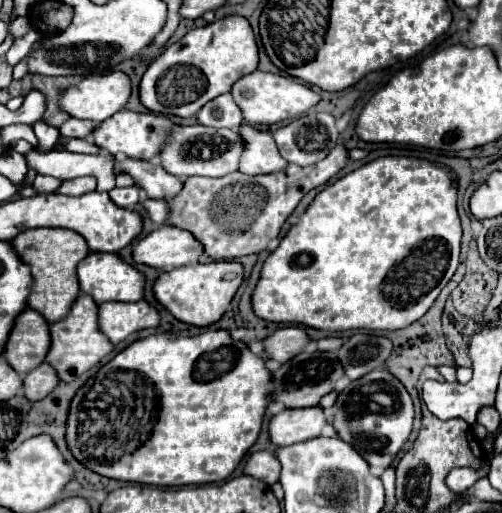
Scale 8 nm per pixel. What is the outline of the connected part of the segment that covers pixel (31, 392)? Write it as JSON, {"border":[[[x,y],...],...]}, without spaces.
{"border":[[[43,362],[33,372],[29,372],[23,380],[25,396],[29,400],[43,400],[59,384],[61,384],[61,380],[59,380],[59,376],[55,376],[55,368],[51,368],[47,362]]]}

